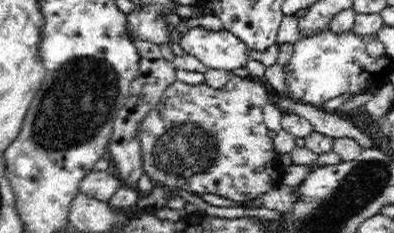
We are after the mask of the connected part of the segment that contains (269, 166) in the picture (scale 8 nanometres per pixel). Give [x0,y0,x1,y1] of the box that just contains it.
[138,76,284,202]

